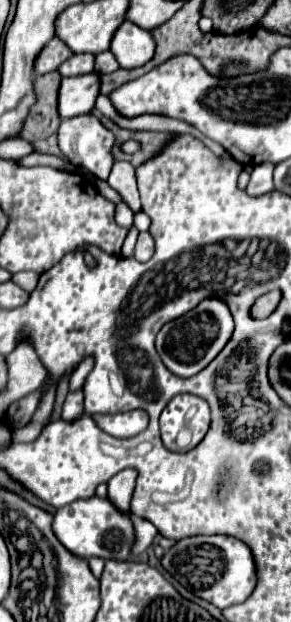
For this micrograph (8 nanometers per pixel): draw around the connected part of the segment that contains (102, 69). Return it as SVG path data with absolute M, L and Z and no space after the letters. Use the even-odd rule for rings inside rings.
M109 50L95 56L95 72L97 74L111 74L117 68L119 68L119 64L115 62L115 58L113 58L113 54Z

